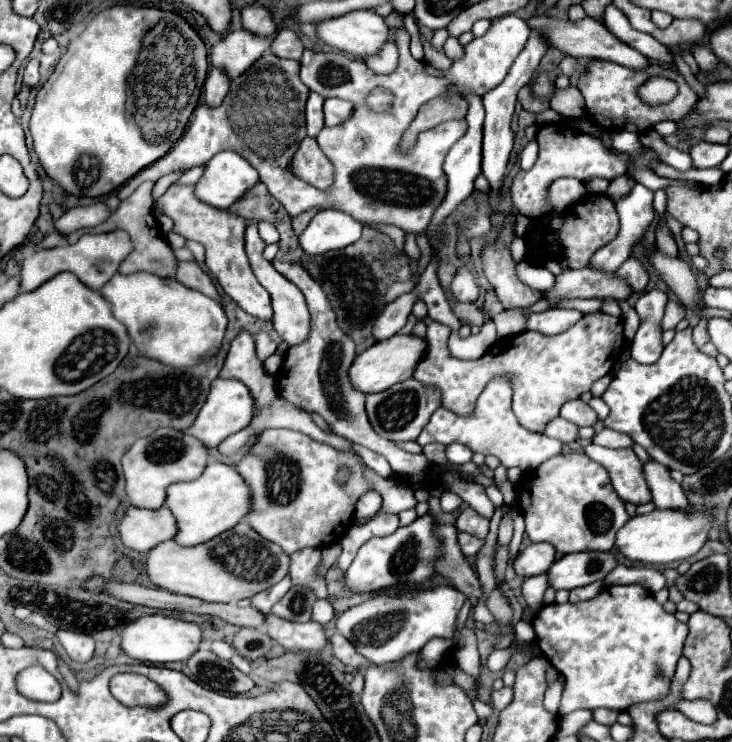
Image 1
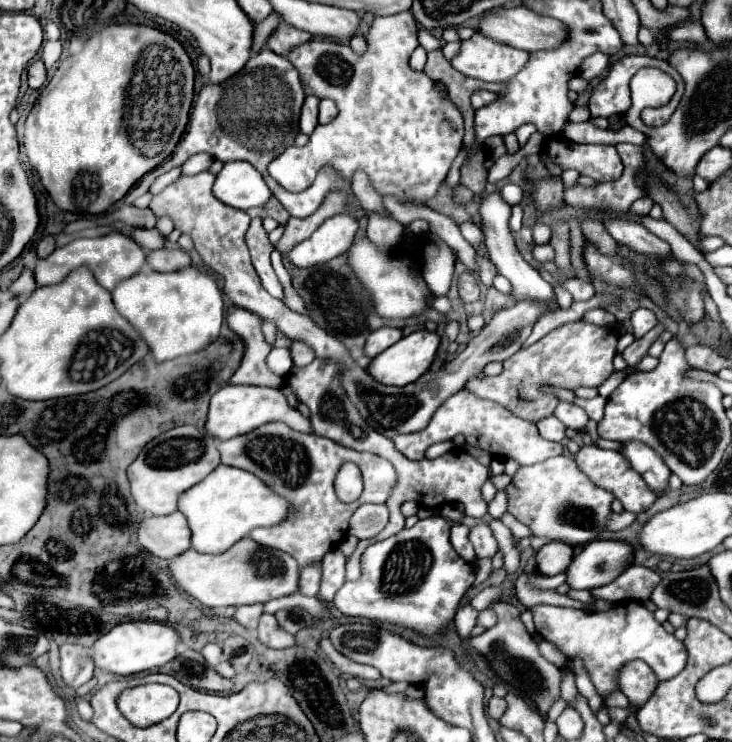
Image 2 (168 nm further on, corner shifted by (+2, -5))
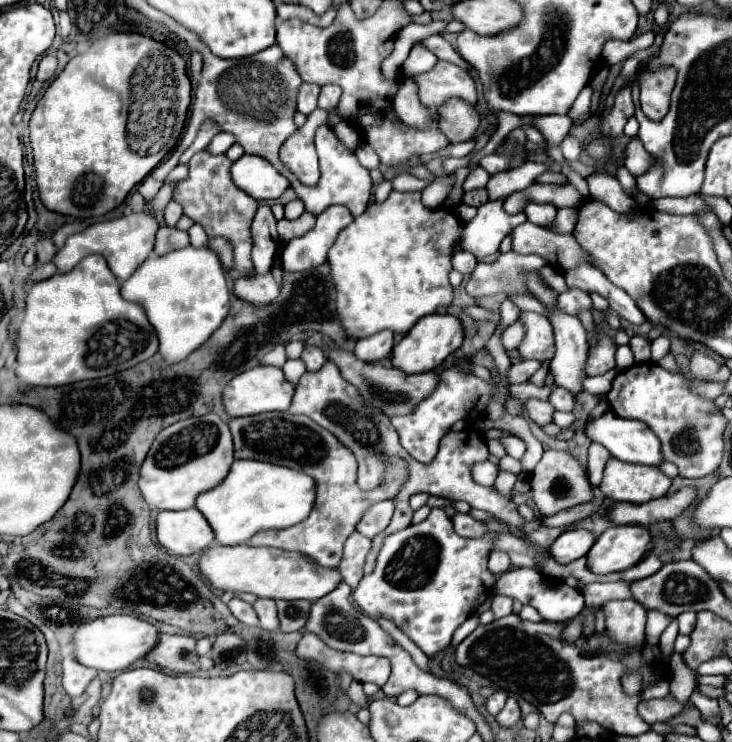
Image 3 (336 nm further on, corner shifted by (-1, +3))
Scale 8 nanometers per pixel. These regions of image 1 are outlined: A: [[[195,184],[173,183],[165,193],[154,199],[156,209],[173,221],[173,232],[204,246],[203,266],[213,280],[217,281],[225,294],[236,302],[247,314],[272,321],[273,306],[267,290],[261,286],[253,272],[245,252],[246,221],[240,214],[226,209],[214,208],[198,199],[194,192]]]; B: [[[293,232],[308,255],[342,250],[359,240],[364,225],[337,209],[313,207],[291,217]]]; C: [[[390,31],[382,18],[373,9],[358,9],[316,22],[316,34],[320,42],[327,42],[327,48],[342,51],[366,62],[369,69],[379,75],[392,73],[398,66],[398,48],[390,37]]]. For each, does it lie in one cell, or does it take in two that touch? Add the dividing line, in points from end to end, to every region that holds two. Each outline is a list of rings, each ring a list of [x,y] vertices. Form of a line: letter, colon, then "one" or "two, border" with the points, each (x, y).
A: one
B: two, border (325, 208), (320, 210), (308, 222), (299, 236)
C: two, border (390, 37), (375, 53), (366, 55), (362, 59)

